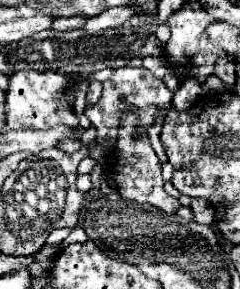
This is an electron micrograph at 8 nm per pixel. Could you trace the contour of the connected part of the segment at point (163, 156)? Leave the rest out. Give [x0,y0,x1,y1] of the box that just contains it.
[147,115,168,162]

